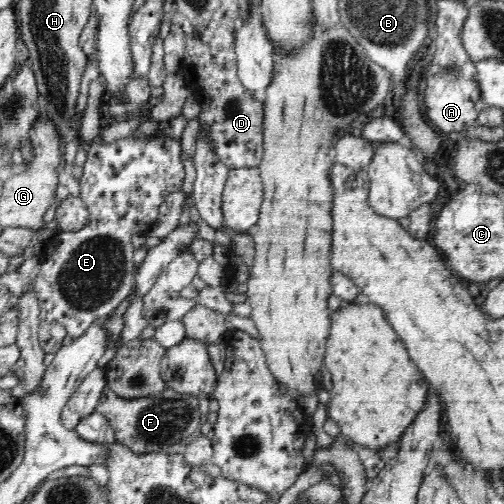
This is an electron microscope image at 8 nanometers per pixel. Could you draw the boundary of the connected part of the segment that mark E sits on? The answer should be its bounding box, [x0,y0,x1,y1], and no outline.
[34,136,186,354]

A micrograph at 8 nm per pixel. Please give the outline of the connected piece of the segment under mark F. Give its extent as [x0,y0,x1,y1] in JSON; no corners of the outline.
[96,386,199,453]

